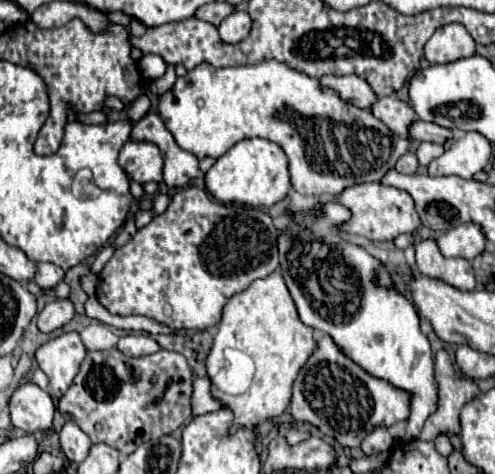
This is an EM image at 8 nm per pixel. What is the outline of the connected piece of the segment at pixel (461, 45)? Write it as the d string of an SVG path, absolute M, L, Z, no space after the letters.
M447 24L433 32L425 44L425 58L431 64L447 64L475 54L475 40L461 24Z

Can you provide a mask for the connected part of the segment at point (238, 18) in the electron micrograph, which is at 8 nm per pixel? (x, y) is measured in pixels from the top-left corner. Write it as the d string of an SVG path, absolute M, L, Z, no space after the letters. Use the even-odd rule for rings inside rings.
M237 10L233 14L229 14L221 26L219 26L219 34L221 34L221 40L227 42L227 44L237 44L241 42L251 30L251 18L247 12L243 10Z

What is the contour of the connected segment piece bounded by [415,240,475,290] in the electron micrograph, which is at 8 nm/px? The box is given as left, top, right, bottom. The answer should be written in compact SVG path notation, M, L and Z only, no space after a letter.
M421 240L415 244L417 268L423 276L437 278L459 290L475 290L475 276L467 260L463 258L445 258L435 240Z

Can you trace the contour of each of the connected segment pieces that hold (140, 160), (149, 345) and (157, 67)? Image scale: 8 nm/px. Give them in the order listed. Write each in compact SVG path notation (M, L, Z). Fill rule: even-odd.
M129 140L119 152L119 164L125 170L125 174L137 184L163 180L163 158L155 144Z
M125 334L117 342L117 350L121 350L129 358L149 356L161 350L161 346L149 334Z
M145 54L141 60L139 60L139 70L141 70L141 76L147 78L147 80L157 80L165 74L165 60L157 54Z

